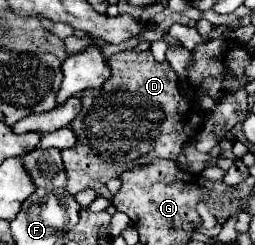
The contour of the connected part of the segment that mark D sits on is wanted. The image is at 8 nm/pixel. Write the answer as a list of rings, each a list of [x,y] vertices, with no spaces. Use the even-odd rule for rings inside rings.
[[[131,50],[119,52],[107,60],[111,68],[111,76],[103,82],[101,88],[85,90],[81,92],[81,112],[79,116],[71,122],[71,130],[77,136],[77,144],[69,150],[63,150],[63,164],[67,172],[67,192],[77,194],[81,190],[93,188],[98,197],[108,198],[113,201],[114,195],[107,190],[106,183],[109,178],[115,178],[121,174],[121,170],[131,170],[141,164],[149,164],[155,158],[165,158],[165,160],[175,160],[177,154],[181,152],[185,138],[179,136],[179,132],[185,132],[185,112],[187,112],[187,132],[191,126],[203,124],[203,112],[199,110],[193,100],[185,98],[179,88],[179,78],[173,72],[169,64],[159,64],[155,62],[151,52],[141,52],[135,54]]]

